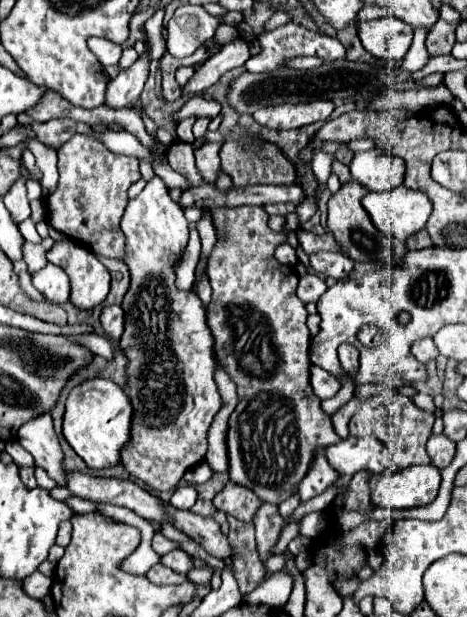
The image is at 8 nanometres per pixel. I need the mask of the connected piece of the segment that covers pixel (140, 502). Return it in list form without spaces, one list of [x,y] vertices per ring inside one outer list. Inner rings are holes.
[[[74,472],[68,474],[68,490],[80,498],[124,506],[144,520],[152,520],[158,524],[166,524],[170,520],[160,500],[130,480],[94,478]]]

